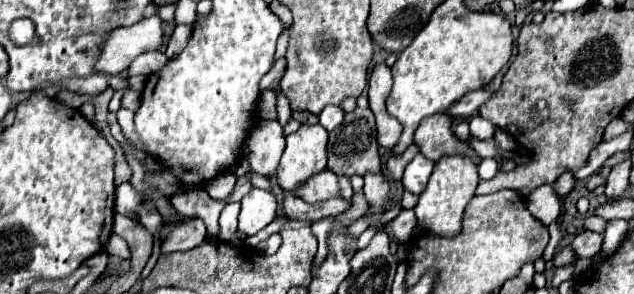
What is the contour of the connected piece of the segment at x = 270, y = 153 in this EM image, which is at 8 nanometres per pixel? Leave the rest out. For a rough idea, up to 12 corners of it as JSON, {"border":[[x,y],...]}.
{"border":[[261,120],[249,132],[243,154],[251,170],[271,182],[277,218],[285,190],[277,166],[285,150],[279,122]]}

